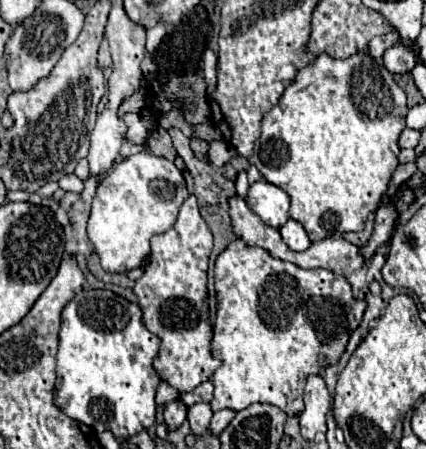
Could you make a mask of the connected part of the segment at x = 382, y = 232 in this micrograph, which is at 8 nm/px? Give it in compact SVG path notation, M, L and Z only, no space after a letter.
M394 195L394 197L390 197L390 201L386 205L382 205L376 211L374 233L372 233L370 241L366 245L362 245L362 253L366 253L366 257L372 257L376 253L376 249L382 247L390 239L396 219L398 219L398 209L396 209L396 195Z

